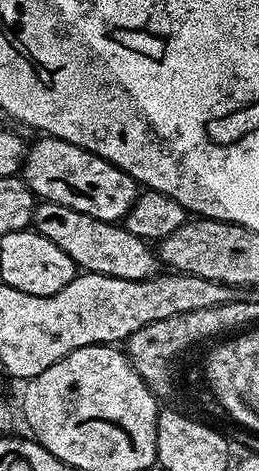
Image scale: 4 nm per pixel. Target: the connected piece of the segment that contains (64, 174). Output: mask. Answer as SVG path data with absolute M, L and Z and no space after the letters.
M46 135L40 136L38 139L40 141L32 149L30 146L26 150L21 170L24 183L29 186L36 198L61 203L61 207L73 207L73 211L93 215L102 221L122 222L124 215L129 211L129 207L133 207L133 203L139 198L141 186L138 181L132 179L125 171L121 171L121 167L106 161L101 155L77 147L73 143Z

